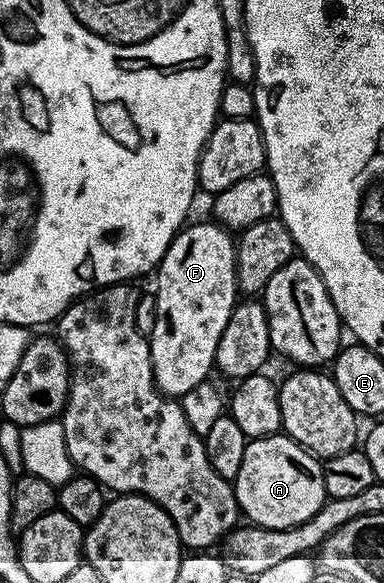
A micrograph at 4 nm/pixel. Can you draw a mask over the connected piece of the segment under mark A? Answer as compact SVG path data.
M286 434L263 436L259 440L248 439L245 458L241 458L241 470L233 482L235 497L239 503L240 513L247 516L252 525L261 528L292 528L305 518L313 518L321 510L324 500L328 499L323 481L323 464L311 453Z

